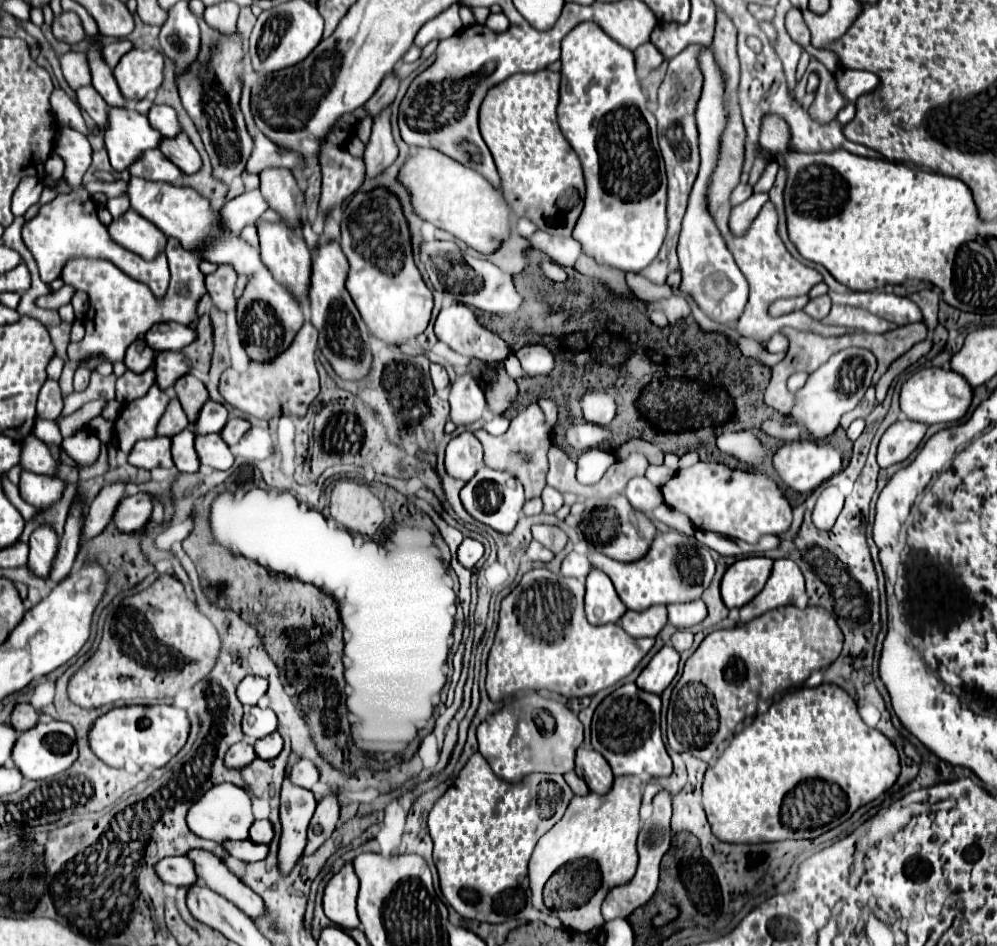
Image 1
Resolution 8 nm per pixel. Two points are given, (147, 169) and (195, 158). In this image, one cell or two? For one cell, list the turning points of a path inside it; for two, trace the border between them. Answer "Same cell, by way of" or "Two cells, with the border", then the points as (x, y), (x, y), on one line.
Two cells, with the border (159, 148), (159, 151), (171, 163), (179, 167), (184, 174)

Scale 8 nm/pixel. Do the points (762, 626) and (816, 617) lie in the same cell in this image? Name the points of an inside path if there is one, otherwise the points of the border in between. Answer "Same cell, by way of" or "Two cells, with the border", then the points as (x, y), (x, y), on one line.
Same cell, by way of (761, 622), (773, 625)

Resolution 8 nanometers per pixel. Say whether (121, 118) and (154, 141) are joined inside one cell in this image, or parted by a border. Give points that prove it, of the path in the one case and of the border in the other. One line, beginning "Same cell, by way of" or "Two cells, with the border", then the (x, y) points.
Same cell, by way of (136, 127)

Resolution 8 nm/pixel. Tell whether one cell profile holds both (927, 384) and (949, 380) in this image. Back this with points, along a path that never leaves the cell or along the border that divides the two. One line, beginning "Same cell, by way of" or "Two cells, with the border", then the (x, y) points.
Same cell, by way of (938, 380)

